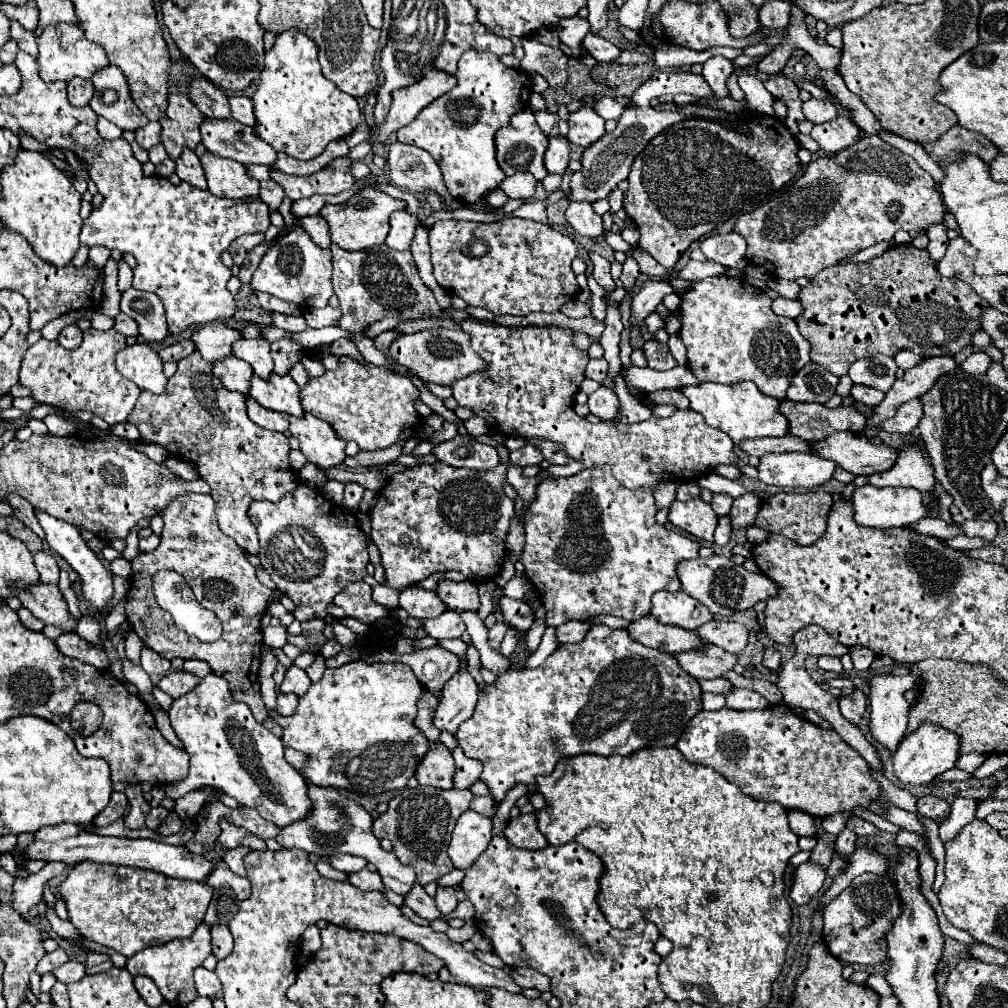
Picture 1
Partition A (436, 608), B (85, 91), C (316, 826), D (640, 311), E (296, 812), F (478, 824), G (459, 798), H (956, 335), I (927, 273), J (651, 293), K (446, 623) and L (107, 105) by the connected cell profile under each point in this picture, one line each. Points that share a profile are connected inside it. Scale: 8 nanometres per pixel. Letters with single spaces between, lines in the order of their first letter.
A
B
C
D J
E
F
G
H I
K
L

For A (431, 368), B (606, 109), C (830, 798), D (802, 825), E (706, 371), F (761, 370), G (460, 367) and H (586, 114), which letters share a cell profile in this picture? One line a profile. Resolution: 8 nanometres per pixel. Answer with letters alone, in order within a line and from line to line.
A G
B
C
D
E F
H

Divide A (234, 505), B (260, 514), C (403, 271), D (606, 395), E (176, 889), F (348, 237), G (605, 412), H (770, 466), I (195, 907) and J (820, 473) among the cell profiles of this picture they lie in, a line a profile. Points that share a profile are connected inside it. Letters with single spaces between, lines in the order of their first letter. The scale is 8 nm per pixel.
A
B
C
D G
E I
F
H J

